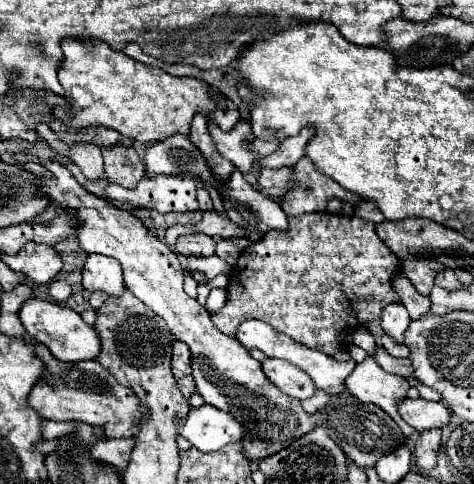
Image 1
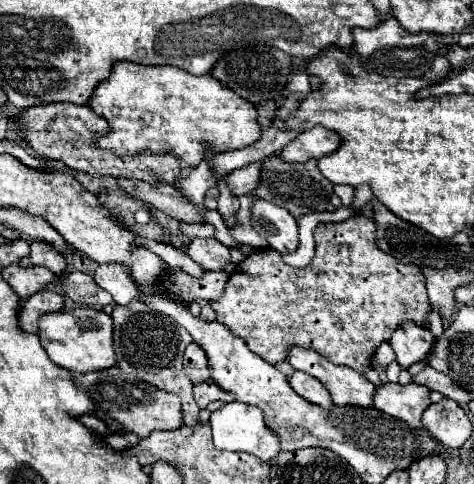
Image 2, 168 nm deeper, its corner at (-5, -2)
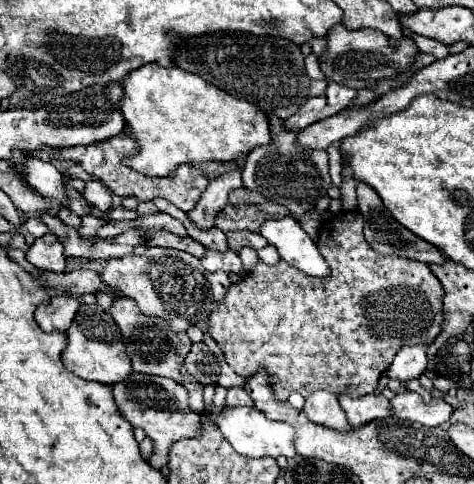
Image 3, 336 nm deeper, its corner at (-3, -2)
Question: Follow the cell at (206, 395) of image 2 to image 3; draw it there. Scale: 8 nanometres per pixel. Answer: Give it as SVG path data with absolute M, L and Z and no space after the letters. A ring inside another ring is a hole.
M230 388L228 398L226 398L226 406L230 406L230 408L234 408L234 406L254 406L254 402L246 394L244 388Z

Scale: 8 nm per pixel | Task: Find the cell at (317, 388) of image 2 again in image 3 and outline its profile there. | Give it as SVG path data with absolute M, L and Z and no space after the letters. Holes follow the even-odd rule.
M314 392L306 398L304 414L308 416L310 422L338 430L338 432L348 432L352 426L346 420L344 410L338 404L338 398L332 392Z

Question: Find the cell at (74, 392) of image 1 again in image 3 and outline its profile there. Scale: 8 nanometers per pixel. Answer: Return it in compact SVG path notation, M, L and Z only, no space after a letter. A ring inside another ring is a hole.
M132 374L130 380L112 386L114 400L122 412L122 416L132 424L144 428L146 436L154 440L154 464L166 464L170 446L184 438L194 438L202 432L202 414L192 412L188 406L188 392L182 384L170 378Z

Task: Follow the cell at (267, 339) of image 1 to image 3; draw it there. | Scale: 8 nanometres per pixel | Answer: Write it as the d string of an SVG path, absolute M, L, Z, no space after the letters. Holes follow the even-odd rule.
M342 394L342 396L338 396L338 400L340 400L342 410L348 416L348 422L354 428L368 424L370 420L380 420L380 418L392 416L390 402L384 394L380 394L380 396L370 394L370 396L362 396L362 398L350 398L348 394Z

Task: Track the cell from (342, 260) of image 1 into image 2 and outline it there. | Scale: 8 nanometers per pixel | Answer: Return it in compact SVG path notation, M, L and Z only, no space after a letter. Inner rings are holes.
M354 216L344 222L322 222L314 230L314 240L314 260L304 268L286 264L282 254L274 248L258 248L246 256L230 274L224 296L212 302L216 320L228 326L234 336L240 336L254 354L270 364L284 360L290 346L308 346L330 362L364 372L370 368L370 356L382 342L390 340L398 324L404 320L412 320L420 326L426 324L430 302L424 292L424 276L420 276L416 264L402 264L376 246L376 224L366 216Z

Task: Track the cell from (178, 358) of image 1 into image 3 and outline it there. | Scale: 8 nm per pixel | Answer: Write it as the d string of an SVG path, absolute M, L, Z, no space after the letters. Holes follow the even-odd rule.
M198 342L192 346L190 354L186 356L184 368L202 384L202 386L216 386L220 376L220 364L214 352L204 344Z

